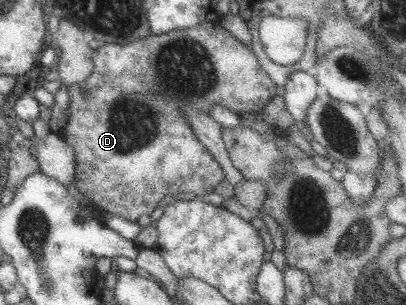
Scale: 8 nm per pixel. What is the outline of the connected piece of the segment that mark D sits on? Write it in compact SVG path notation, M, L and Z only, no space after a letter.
M210 20L192 28L148 34L126 44L101 43L92 51L91 60L93 70L83 86L67 87L68 119L59 135L74 149L74 187L90 200L95 211L116 213L130 222L136 222L141 214L149 215L166 194L201 197L213 192L214 186L225 178L220 165L192 134L182 106L194 106L206 115L214 104L237 115L259 114L281 90L260 68L249 46Z

